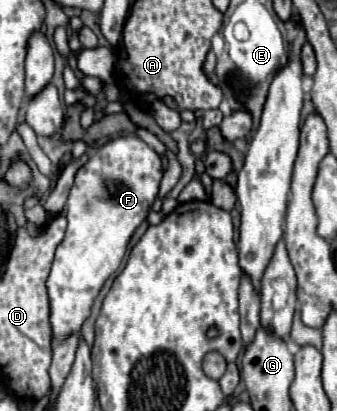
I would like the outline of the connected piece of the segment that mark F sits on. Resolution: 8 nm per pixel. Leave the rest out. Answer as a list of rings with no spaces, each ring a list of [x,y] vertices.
[[[121,136],[107,142],[77,172],[75,184],[67,200],[67,222],[69,222],[67,232],[55,252],[51,274],[47,278],[47,290],[51,300],[51,324],[55,338],[61,340],[71,332],[81,330],[81,324],[89,316],[91,304],[99,294],[103,282],[119,268],[133,232],[139,228],[141,222],[145,222],[151,204],[157,198],[161,176],[163,176],[161,156],[139,136]]]

